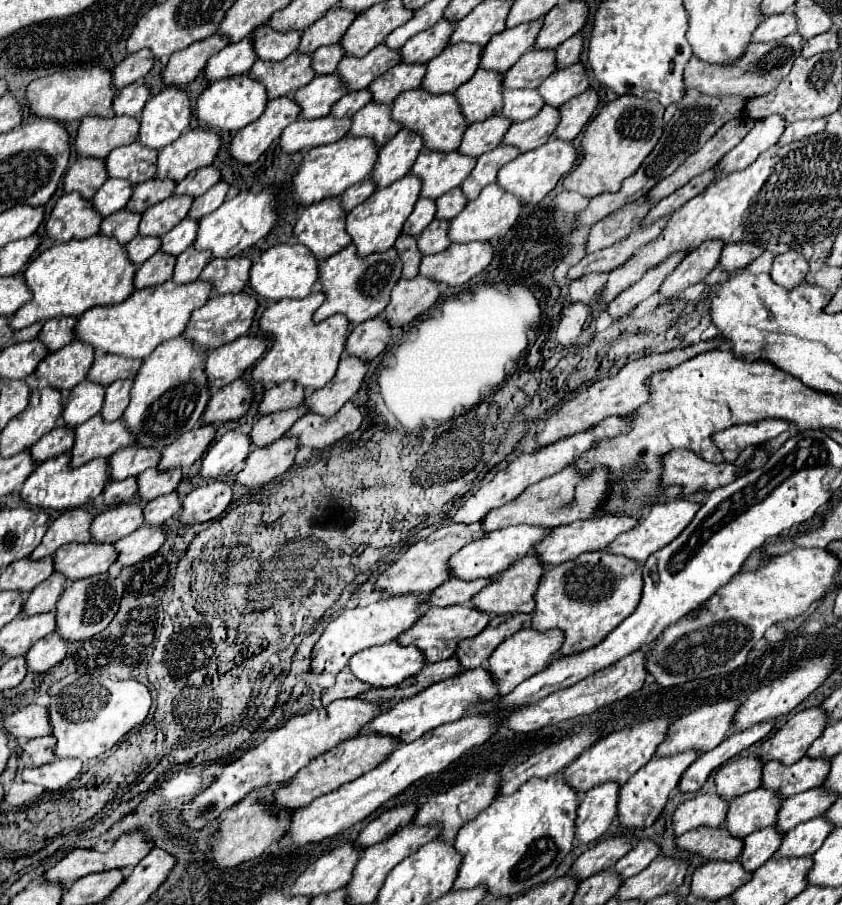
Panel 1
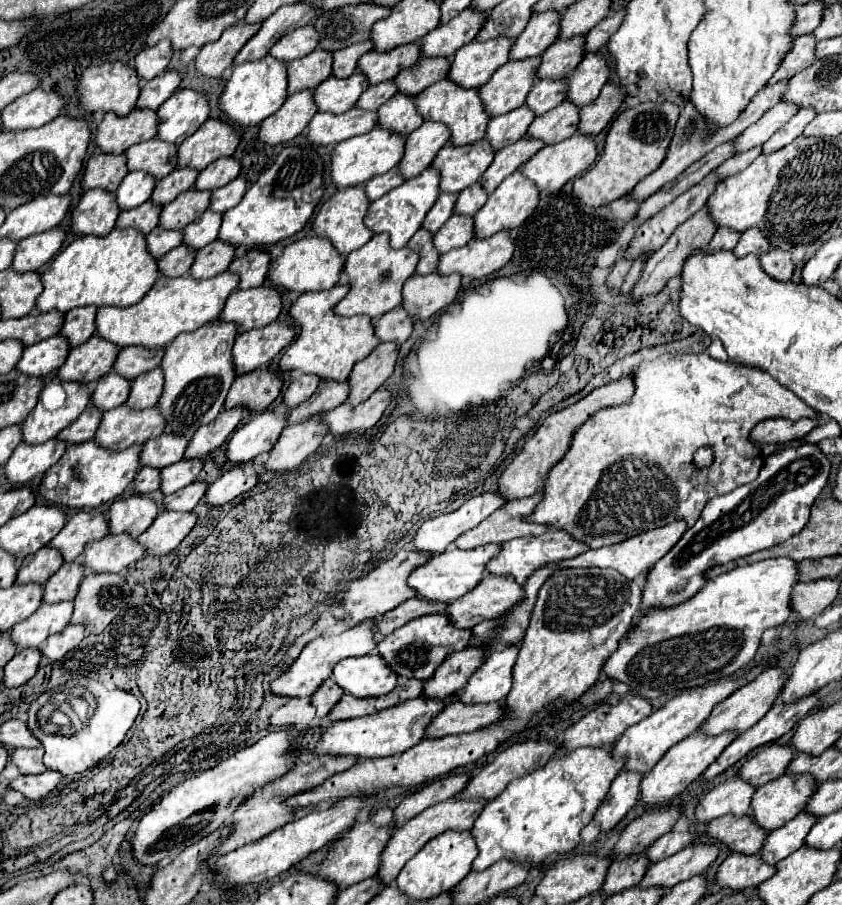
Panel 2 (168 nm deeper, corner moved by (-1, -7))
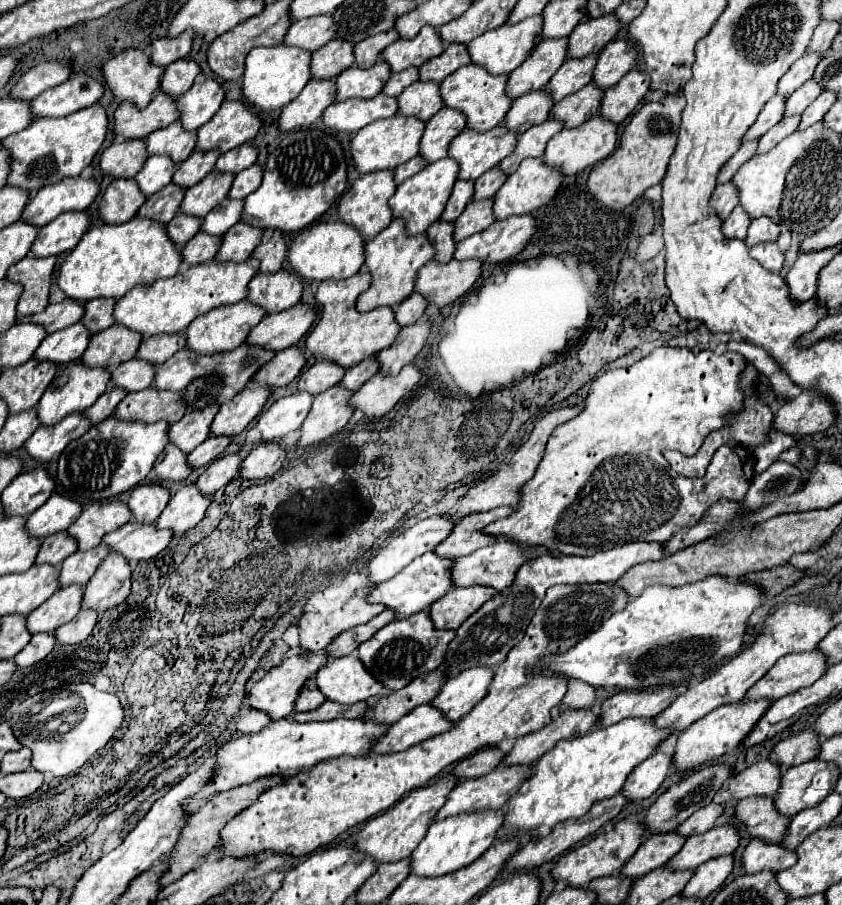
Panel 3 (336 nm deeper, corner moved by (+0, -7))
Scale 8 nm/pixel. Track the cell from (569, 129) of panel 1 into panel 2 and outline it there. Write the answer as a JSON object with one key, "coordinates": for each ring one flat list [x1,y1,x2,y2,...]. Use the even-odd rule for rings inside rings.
{"coordinates":[[606,84,600,96,580,110,580,132,588,136,598,136,614,120,624,98,626,90,620,84]]}

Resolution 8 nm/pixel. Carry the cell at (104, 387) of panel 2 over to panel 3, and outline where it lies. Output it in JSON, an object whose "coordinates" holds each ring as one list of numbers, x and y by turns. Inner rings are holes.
{"coordinates":[[133,358,129,362,123,362,111,372,111,386,121,388,127,394,139,392,149,388,149,384,153,382,153,374,155,366,147,366,147,362]]}

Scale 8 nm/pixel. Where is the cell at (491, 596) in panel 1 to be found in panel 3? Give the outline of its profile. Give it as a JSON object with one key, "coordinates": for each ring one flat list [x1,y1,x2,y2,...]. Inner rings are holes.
{"coordinates":[[469,586,469,588,453,588,441,600,437,600,429,610,435,628,443,630,457,630,483,602,491,600,497,590,489,586]]}

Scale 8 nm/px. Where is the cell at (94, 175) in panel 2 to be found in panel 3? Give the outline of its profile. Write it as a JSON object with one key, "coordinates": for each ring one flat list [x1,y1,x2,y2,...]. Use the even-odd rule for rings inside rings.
{"coordinates":[[125,140,111,144,99,158,99,170,111,178,133,178,147,158,143,144,145,140]]}

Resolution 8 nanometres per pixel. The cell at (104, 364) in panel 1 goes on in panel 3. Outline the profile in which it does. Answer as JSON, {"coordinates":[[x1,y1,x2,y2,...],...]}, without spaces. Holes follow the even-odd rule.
{"coordinates":[[161,334,155,338,143,338,137,350,137,358,159,366,183,346,185,346,185,334,173,334,173,336]]}

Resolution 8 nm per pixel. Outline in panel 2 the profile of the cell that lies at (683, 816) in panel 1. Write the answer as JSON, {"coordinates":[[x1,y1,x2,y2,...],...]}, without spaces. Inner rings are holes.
{"coordinates":[[734,776,732,780,726,780,724,784,714,786,696,806,696,820,708,824,712,818,734,814,744,816,750,814,750,802,756,792,756,786,750,782]]}

